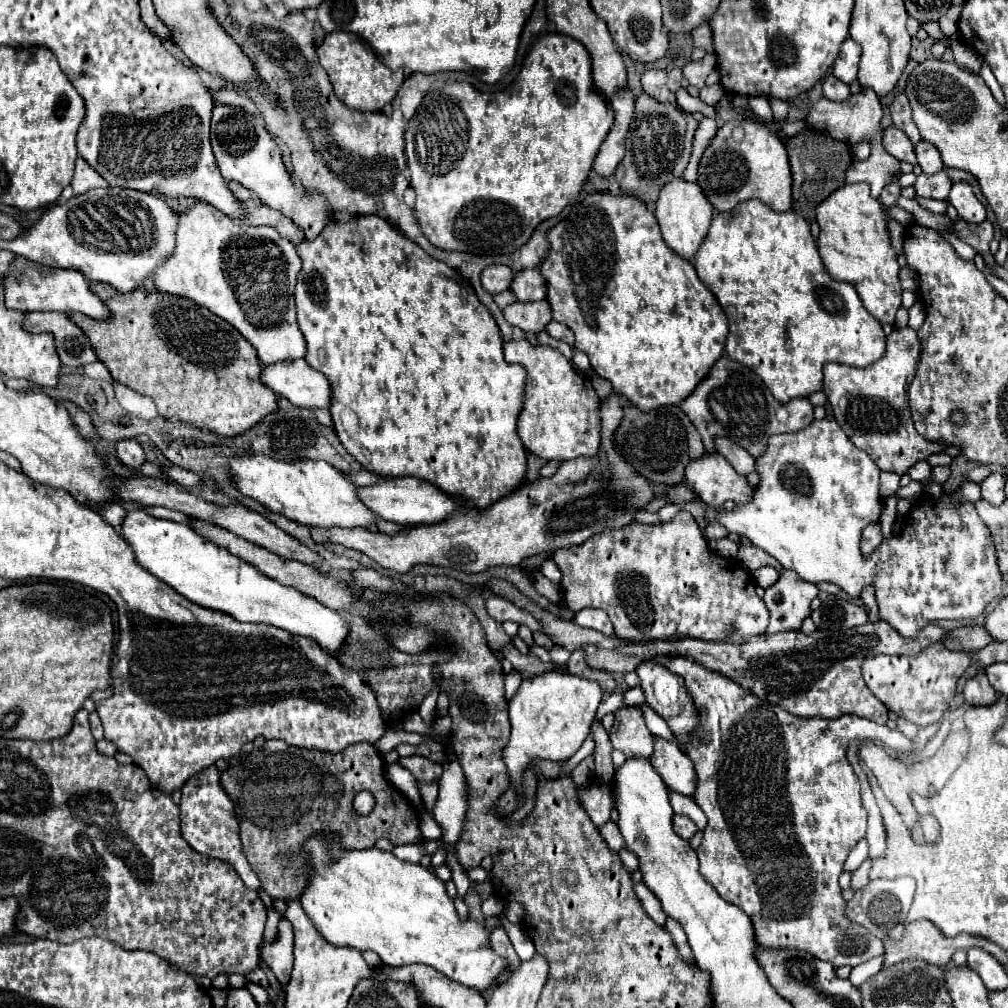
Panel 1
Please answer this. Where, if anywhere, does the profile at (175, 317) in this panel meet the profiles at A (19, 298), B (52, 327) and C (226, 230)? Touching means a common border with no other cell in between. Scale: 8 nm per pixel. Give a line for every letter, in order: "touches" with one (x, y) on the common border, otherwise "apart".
A: touches (102, 301)
B: touches (86, 335)
C: touches (219, 318)

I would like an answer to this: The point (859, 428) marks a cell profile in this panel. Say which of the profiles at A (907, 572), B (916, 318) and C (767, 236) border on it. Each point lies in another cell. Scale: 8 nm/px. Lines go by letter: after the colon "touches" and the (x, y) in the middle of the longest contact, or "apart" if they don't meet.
A: touches (855, 444)
B: touches (911, 328)
C: touches (850, 364)

